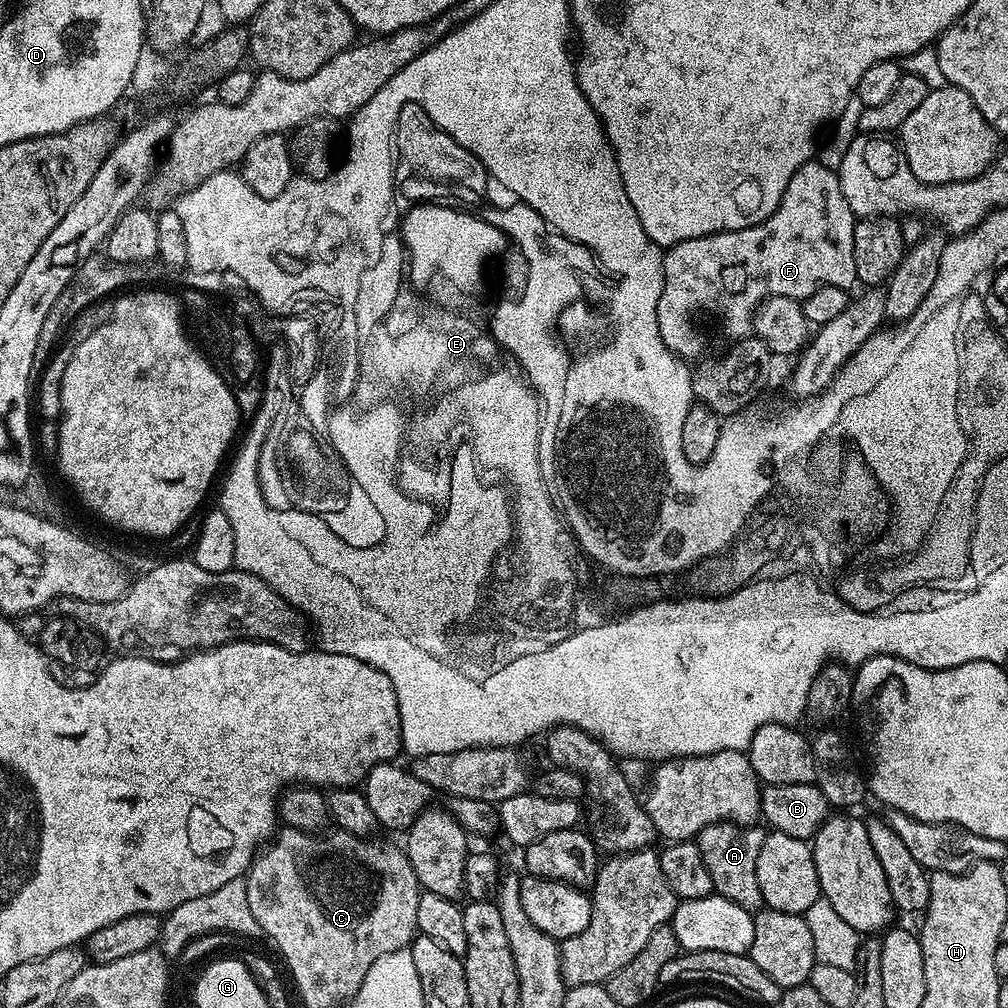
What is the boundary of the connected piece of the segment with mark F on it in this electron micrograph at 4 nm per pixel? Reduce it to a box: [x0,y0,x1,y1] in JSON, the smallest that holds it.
[656,163,857,357]

